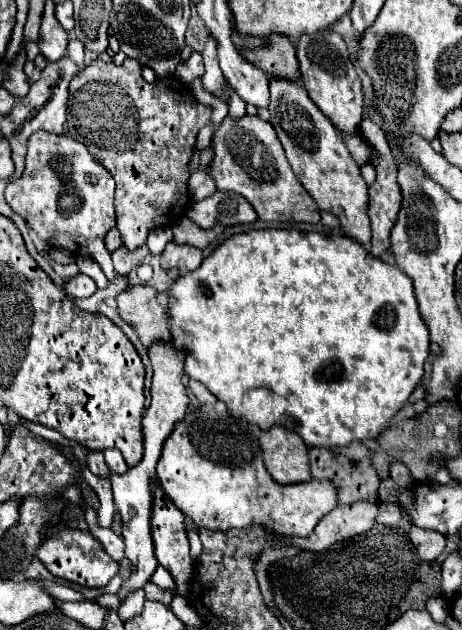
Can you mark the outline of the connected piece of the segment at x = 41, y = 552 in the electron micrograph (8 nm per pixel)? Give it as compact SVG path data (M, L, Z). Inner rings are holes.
M68 527L60 529L60 533L50 535L40 543L36 557L54 577L70 583L78 583L82 587L104 587L118 573L118 563L108 557L100 541L96 541L96 537L90 531L78 531Z

